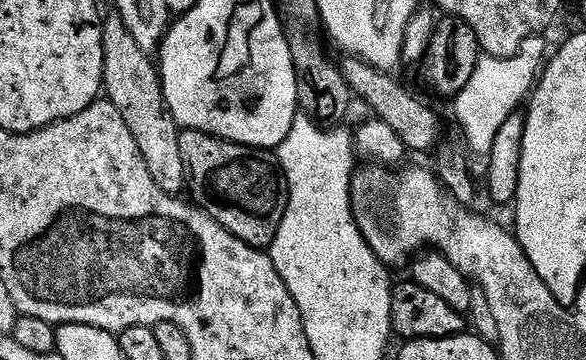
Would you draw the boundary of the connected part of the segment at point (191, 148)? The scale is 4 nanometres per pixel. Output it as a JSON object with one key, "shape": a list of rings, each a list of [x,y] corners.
{"shape":[[[183,130],[178,140],[193,206],[205,211],[225,231],[249,247],[269,248],[290,200],[290,188],[277,158],[265,150],[228,143],[204,131]]]}

